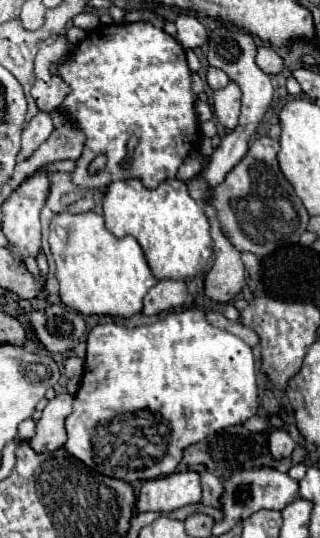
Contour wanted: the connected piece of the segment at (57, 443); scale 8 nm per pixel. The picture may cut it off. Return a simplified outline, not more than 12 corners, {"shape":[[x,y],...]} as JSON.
{"shape":[[73,397],[47,403],[29,441],[35,451],[55,451],[67,441],[65,419]]}

